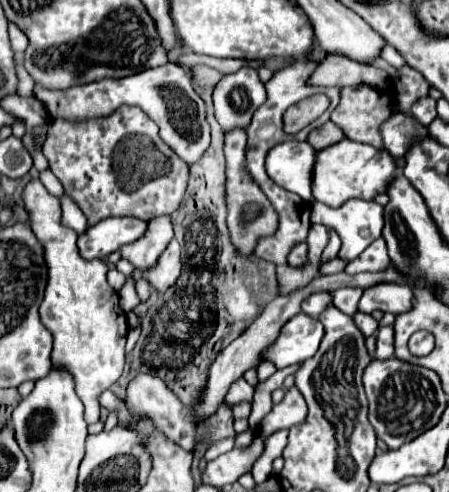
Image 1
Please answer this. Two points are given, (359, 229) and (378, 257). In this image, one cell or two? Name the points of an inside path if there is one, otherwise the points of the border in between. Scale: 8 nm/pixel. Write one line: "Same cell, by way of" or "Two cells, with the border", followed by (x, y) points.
Two cells, with the border (349, 262), (353, 261), (354, 259), (357, 259), (362, 254), (362, 251), (366, 250), (366, 247), (369, 247), (374, 241), (377, 241), (382, 236)

